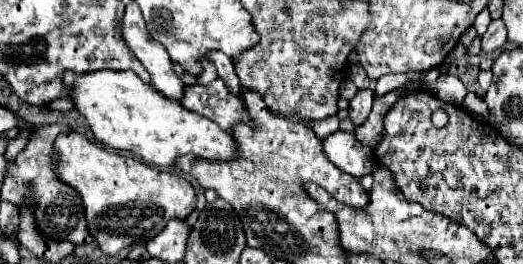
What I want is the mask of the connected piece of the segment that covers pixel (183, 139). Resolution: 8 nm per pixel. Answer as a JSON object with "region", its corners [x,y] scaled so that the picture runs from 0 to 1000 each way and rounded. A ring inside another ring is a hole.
{"region":[[[124,273],[124,318],[140,333],[136,371],[143,379],[147,417],[166,447],[185,530],[212,561],[262,583],[281,621],[331,636],[335,606],[350,583],[373,583],[392,606],[457,598],[457,553],[438,500],[423,492],[400,447],[350,409],[338,379],[304,356],[304,341],[277,318],[258,273]]]}

